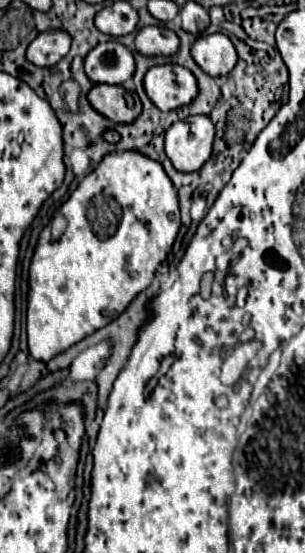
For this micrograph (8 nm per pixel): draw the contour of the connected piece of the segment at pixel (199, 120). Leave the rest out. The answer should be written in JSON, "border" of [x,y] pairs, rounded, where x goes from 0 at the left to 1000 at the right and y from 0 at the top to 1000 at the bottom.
{"border":[[[633,208],[548,233],[541,277],[567,302],[600,313],[652,309],[692,284],[705,226],[672,208]]]}

